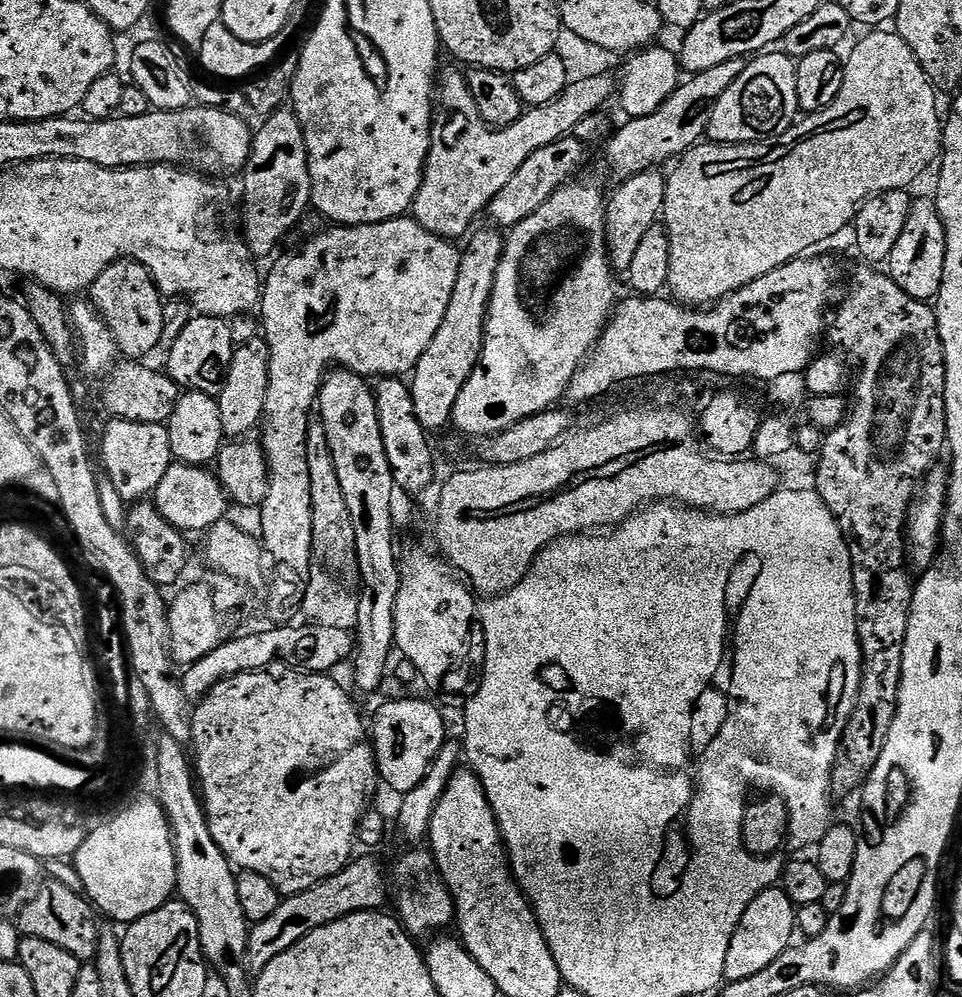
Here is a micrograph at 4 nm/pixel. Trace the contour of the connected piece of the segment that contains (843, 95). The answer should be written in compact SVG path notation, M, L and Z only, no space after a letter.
M872 30L869 36L864 36L852 48L852 53L844 60L844 81L842 90L838 90L838 98L830 102L821 112L805 115L799 122L793 123L786 134L782 134L775 142L763 144L713 144L701 142L691 152L684 153L675 161L676 169L667 173L668 189L664 199L662 213L663 227L668 230L670 238L670 274L668 288L671 295L684 306L711 306L723 296L737 292L742 286L762 278L762 274L770 274L778 266L799 260L805 254L811 253L819 244L827 242L831 236L836 236L844 227L851 225L856 218L856 212L871 196L877 196L890 190L911 189L912 183L937 163L942 152L942 112L936 109L937 89L928 81L928 75L922 70L914 50L906 46L906 42L892 30Z

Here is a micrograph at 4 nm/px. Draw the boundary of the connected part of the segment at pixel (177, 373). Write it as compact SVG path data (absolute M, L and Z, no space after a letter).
M193 315L191 322L178 334L178 342L170 348L170 358L166 362L168 377L181 389L205 392L207 396L219 397L226 374L232 365L237 341L232 340L232 328L222 316Z

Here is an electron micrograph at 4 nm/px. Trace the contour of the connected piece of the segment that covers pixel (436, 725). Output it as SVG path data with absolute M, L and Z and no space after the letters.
M409 698L380 704L376 721L370 724L370 739L376 753L376 770L381 781L384 780L396 791L403 794L414 790L430 770L434 758L446 742L444 736L445 713L435 708L428 700Z

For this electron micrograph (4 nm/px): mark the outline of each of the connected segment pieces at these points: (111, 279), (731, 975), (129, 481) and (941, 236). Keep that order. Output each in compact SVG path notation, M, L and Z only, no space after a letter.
M116 260L92 284L90 303L109 327L119 351L128 358L148 358L162 344L164 300L152 275L137 260Z
M783 887L762 890L762 894L758 894L758 898L750 902L750 906L746 906L746 914L742 914L742 922L738 922L734 938L730 938L730 950L726 953L725 981L751 978L753 974L766 970L766 966L770 966L770 962L774 962L778 954L785 952L798 932L796 910L796 905L784 893Z
M115 418L107 422L109 424L104 428L104 437L100 440L100 456L98 452L102 468L104 463L103 471L113 480L115 489L126 502L140 502L151 497L158 482L162 482L166 470L170 470L174 462L167 427L163 424L130 422Z
M913 199L910 206L910 218L906 218L906 226L902 229L902 235L899 236L890 258L886 261L888 275L902 291L910 294L910 298L932 302L940 293L945 262L946 230L938 214L935 199Z

